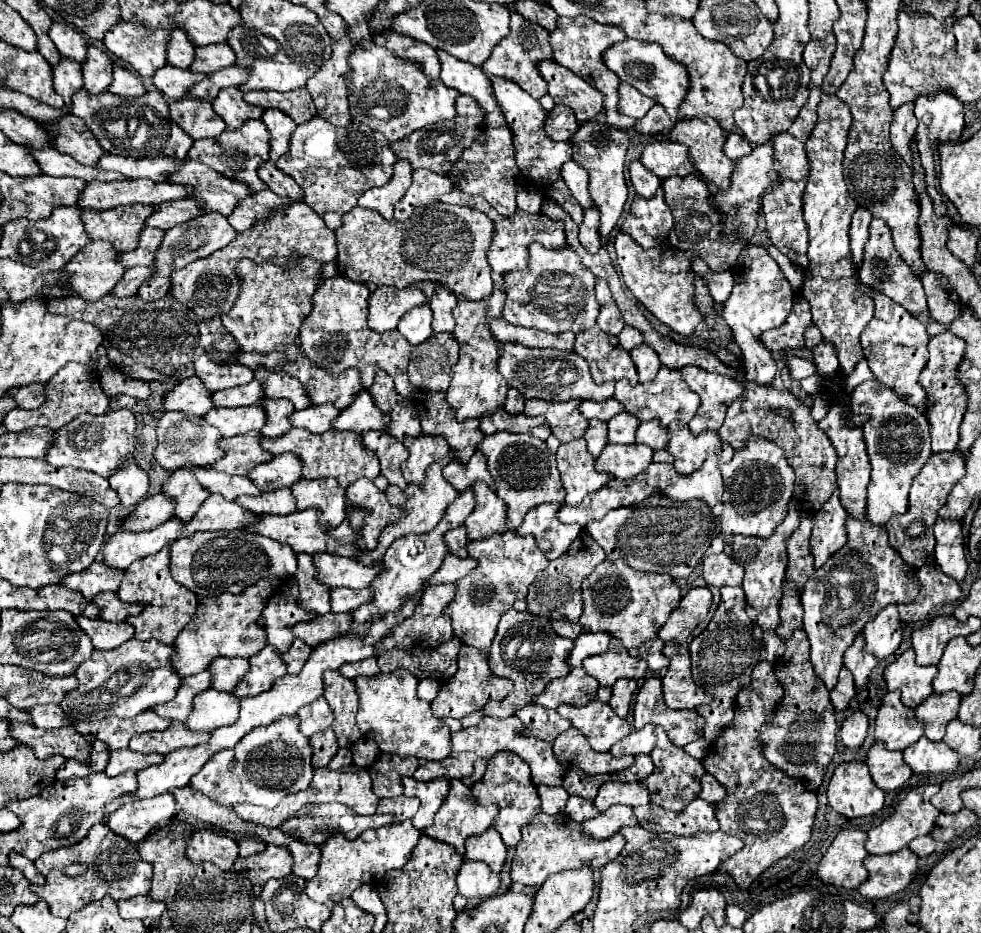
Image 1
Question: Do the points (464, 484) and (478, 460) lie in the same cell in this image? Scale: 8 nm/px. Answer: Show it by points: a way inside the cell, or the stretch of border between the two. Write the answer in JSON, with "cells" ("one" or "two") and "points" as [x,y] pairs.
{"cells":"one","points":[[472,474]]}

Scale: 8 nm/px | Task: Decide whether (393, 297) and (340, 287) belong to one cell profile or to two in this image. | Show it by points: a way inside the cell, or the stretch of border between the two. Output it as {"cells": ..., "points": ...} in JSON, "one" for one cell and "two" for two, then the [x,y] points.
{"cells":"two","points":[[371,294],[368,298],[368,328],[370,328],[370,330],[373,330],[374,332],[377,332],[378,334],[397,329]]}

